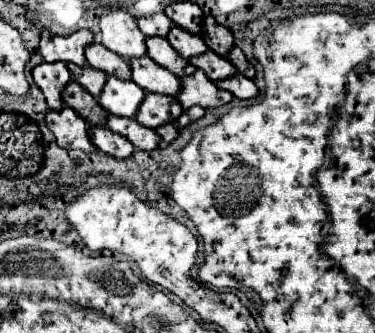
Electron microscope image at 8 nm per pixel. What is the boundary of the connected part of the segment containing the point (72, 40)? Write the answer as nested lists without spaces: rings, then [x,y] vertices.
[[[79,29],[73,35],[59,37],[53,33],[41,33],[41,45],[39,51],[47,63],[63,61],[63,63],[75,63],[85,65],[85,49],[93,43],[93,33],[87,29]]]

